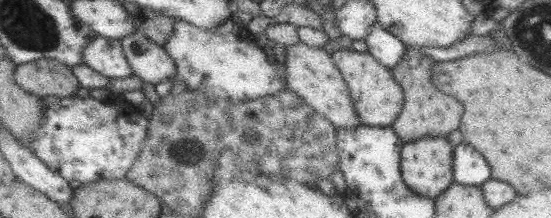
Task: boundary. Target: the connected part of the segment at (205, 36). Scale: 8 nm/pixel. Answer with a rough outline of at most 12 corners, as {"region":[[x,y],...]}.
{"region":[[230,17],[212,29],[173,19],[170,81],[237,101],[283,90]]}

